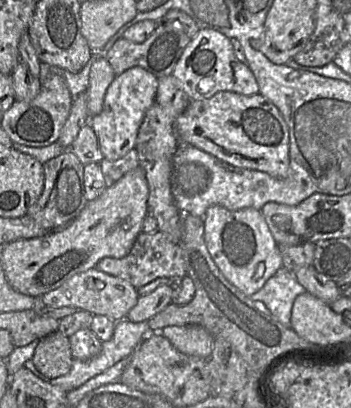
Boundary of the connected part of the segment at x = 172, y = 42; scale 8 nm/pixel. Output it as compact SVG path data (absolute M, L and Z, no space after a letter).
M157 23L153 33L142 43L134 43L124 38L118 38L106 50L104 57L110 63L115 75L119 75L132 67L141 67L157 78L171 76L190 38L176 24Z

